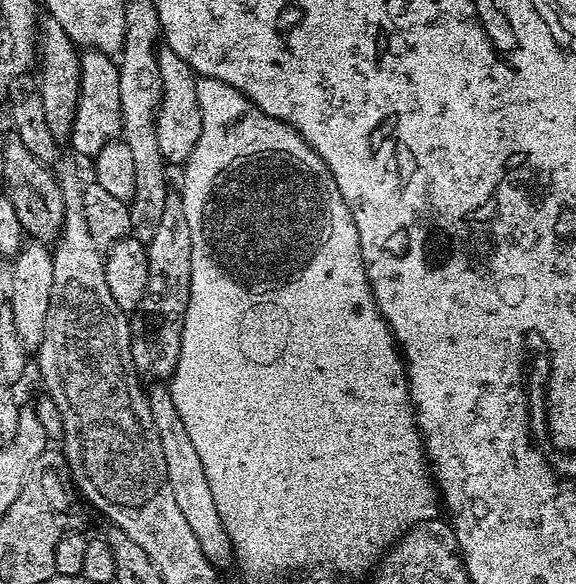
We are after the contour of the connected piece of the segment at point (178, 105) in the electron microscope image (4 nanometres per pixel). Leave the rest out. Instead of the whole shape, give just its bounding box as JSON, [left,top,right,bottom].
[156,48,202,164]

